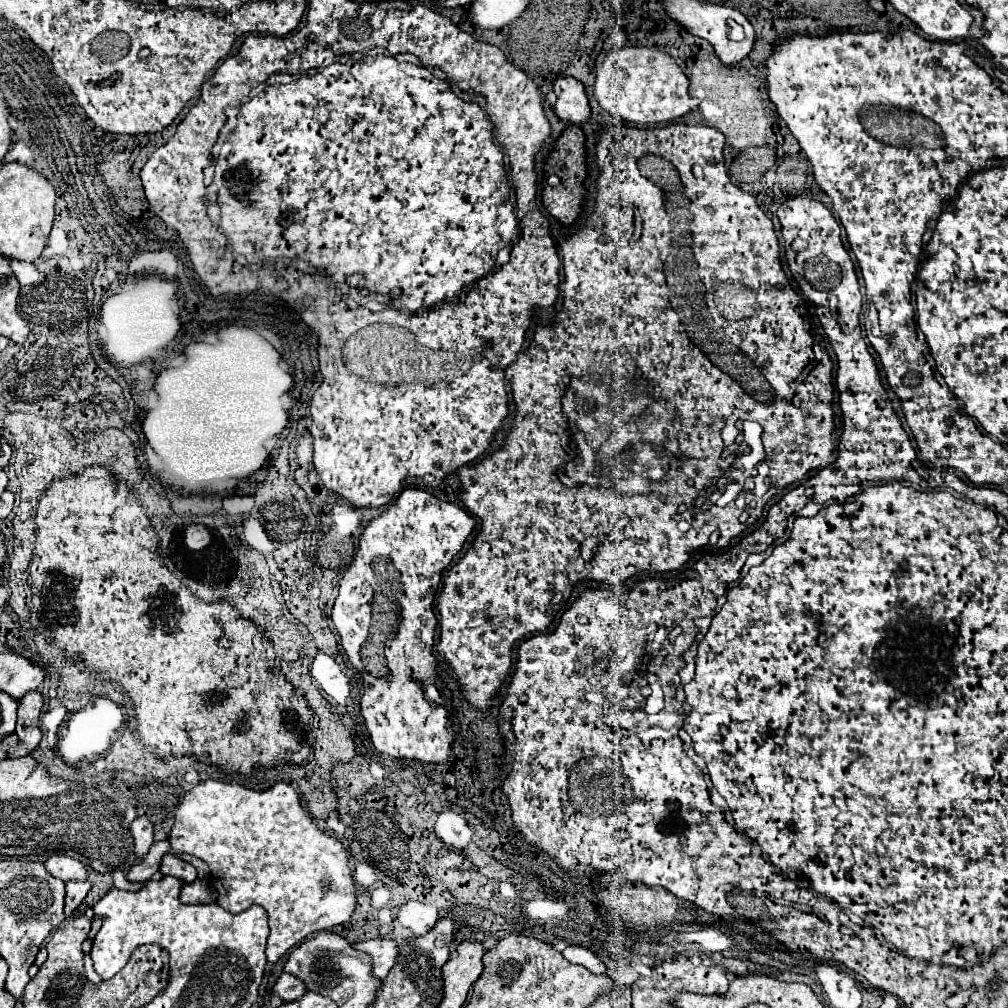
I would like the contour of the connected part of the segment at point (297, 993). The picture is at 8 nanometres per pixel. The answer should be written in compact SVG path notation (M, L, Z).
M282 973L276 981L276 985L272 987L272 995L280 997L284 1003L300 999L304 993L306 993L306 987L302 985L302 981L292 977L290 973Z

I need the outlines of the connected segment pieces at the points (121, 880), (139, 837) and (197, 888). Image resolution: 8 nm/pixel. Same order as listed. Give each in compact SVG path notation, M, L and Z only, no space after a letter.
M114 871L114 887L118 887L118 889L138 891L138 889L142 889L144 885L146 885L146 883L132 883L132 881L128 881L126 873L122 873L122 871Z
M134 819L130 831L132 831L132 837L134 837L134 855L138 859L146 857L150 845L154 843L152 841L152 833L154 833L152 823L148 819Z
M196 879L194 883L184 883L180 889L182 903L212 903L212 885L210 881Z

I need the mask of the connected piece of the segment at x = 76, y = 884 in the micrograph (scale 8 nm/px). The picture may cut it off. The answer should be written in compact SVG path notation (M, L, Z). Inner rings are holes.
M68 881L66 883L66 907L64 907L64 913L72 915L74 909L84 901L88 891L90 891L88 881Z

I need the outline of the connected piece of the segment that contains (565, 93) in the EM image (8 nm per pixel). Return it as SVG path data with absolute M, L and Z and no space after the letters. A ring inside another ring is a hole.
M558 77L554 81L554 93L558 101L554 105L554 113L568 125L582 125L590 117L588 97L584 85L574 77Z

